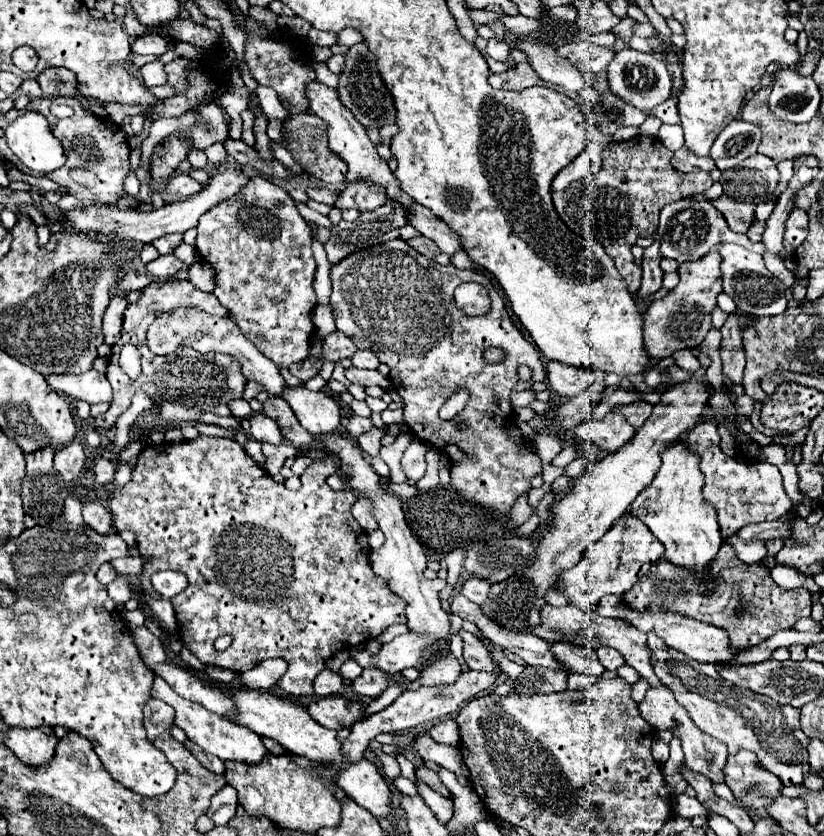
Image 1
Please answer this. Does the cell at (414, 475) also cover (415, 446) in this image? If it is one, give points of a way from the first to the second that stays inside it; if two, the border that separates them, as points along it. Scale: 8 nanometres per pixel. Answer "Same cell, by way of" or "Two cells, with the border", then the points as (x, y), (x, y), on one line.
Same cell, by way of (410, 469)

